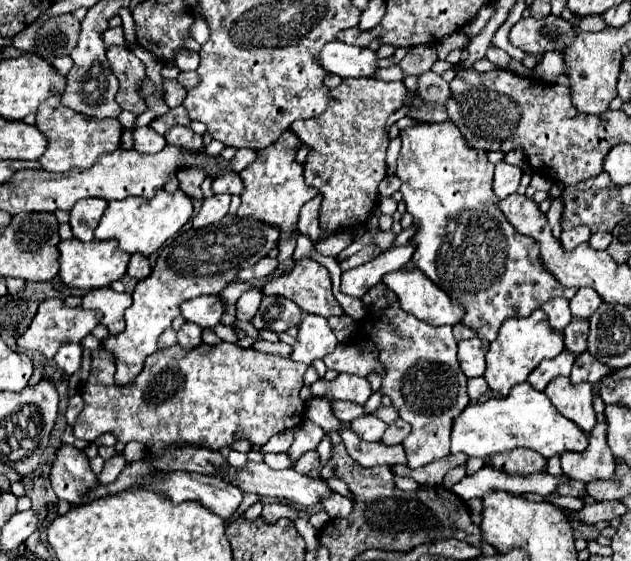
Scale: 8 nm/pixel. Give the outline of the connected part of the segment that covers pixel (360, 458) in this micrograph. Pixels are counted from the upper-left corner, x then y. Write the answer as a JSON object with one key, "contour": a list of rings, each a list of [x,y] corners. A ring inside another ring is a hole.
{"contour":[[[343,428],[340,435],[343,438],[343,444],[347,446],[349,456],[361,466],[407,464],[403,446],[387,446],[383,442],[363,442],[353,434],[351,428]]]}

